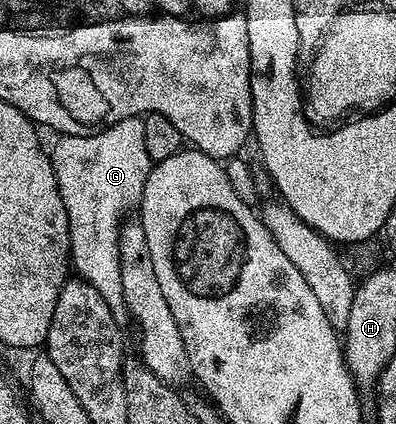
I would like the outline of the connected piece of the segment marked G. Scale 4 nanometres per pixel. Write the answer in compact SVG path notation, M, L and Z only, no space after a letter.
M129 116L112 126L92 132L89 136L59 135L52 148L54 173L60 190L60 198L68 214L70 231L70 258L72 268L81 279L88 281L104 302L111 306L122 304L120 286L120 250L118 249L118 229L120 221L130 207L137 205L152 167L148 150L144 146L144 126L137 116Z

